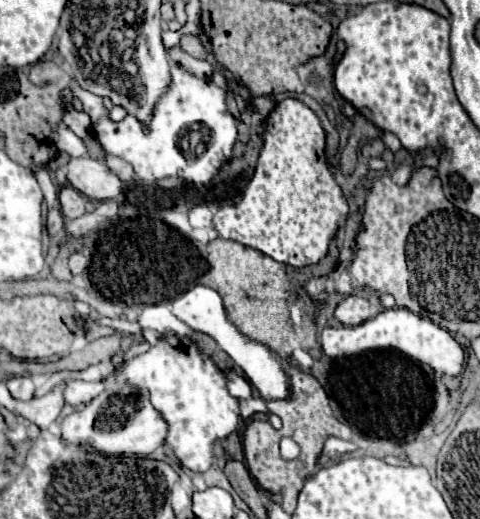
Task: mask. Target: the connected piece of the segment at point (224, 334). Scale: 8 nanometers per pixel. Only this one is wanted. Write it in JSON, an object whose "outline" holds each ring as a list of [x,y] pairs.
{"outline":[[[193,287],[187,293],[183,293],[179,299],[173,301],[173,313],[185,321],[191,329],[195,331],[203,331],[207,335],[211,335],[217,345],[245,371],[245,377],[253,383],[253,387],[261,393],[263,399],[285,399],[289,397],[289,385],[287,385],[287,373],[283,371],[283,365],[279,363],[277,355],[273,351],[269,351],[265,345],[255,343],[255,341],[247,341],[237,327],[225,317],[225,307],[221,301],[221,295],[217,291],[213,291],[211,287]]]}

